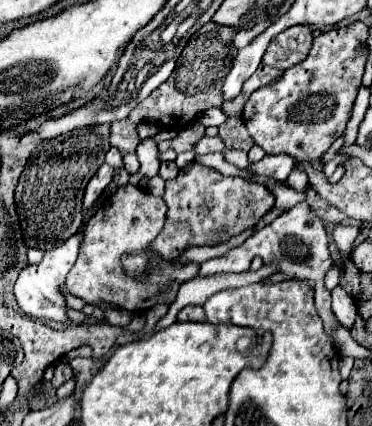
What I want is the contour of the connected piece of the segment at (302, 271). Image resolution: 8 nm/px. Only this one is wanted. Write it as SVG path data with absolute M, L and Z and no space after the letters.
M300 202L294 208L280 214L272 224L268 224L262 230L258 230L256 234L252 234L242 246L230 250L226 256L202 262L200 264L200 276L212 276L218 272L246 272L250 268L252 258L256 258L256 256L260 256L266 266L276 266L276 270L286 274L288 278L310 280L314 284L316 310L324 322L324 332L328 334L332 344L336 344L334 332L336 332L338 320L330 308L330 290L324 288L324 278L326 278L328 270L332 268L328 238L326 238L326 230L324 230L322 220L308 208L306 202Z

